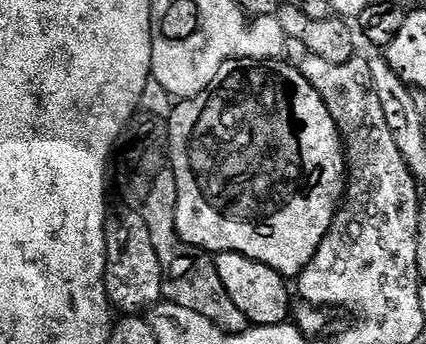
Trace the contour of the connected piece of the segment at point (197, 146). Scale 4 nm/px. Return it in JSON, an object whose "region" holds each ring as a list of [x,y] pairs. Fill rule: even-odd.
{"region":[[[235,58],[226,60],[222,68],[210,80],[210,84],[201,94],[193,98],[177,101],[172,107],[172,115],[168,123],[168,153],[170,169],[178,180],[178,216],[176,227],[178,236],[186,244],[197,246],[199,250],[211,252],[213,255],[234,252],[247,258],[258,260],[274,272],[281,274],[285,280],[299,279],[300,273],[314,260],[314,252],[322,244],[326,232],[332,227],[336,212],[346,193],[346,155],[339,130],[337,130],[322,96],[287,60],[275,58]]]}

